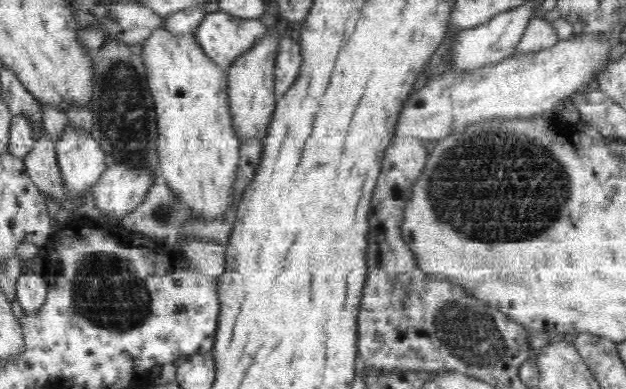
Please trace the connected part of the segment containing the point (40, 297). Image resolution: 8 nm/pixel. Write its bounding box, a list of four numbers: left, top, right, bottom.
[16,262,45,311]

